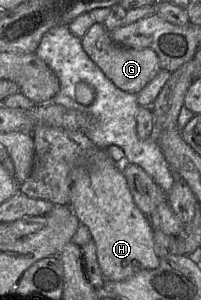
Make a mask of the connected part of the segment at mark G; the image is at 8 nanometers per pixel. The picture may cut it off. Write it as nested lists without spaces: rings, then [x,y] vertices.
[[[94,23],[81,39],[82,48],[104,75],[119,89],[138,94],[161,70],[157,54],[150,48],[132,49],[115,44],[102,24]]]

